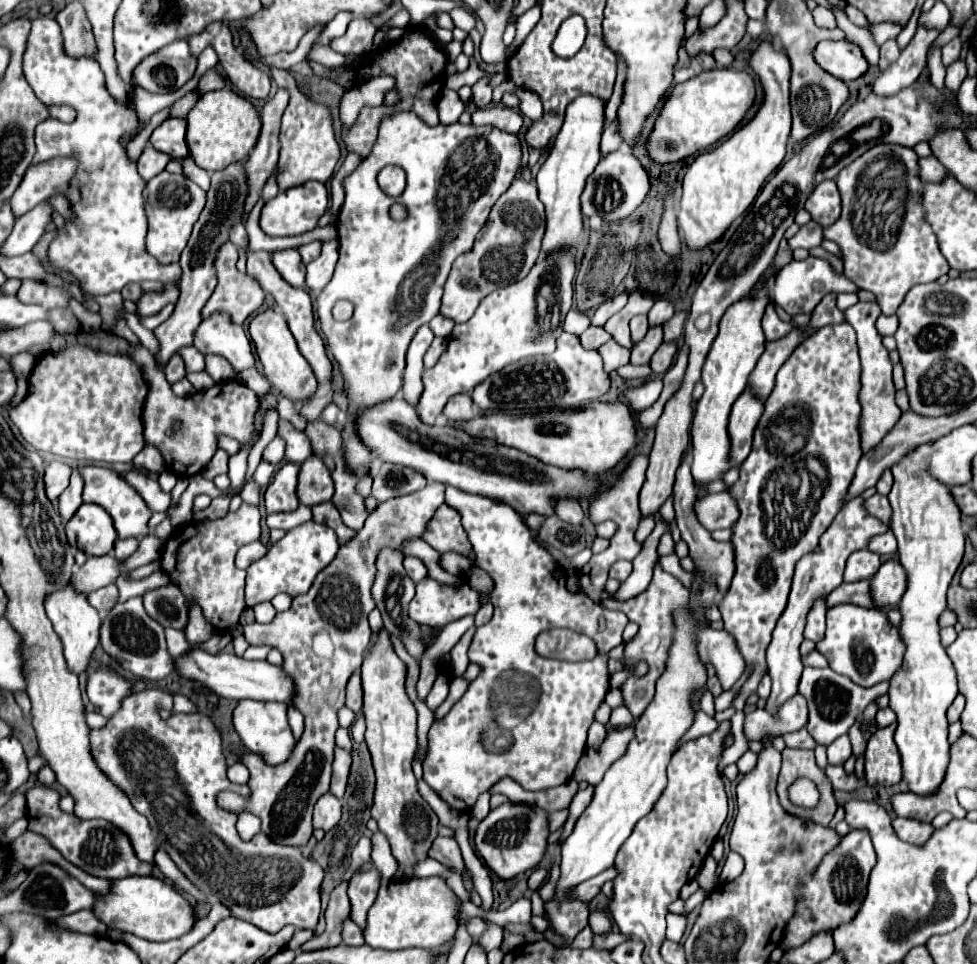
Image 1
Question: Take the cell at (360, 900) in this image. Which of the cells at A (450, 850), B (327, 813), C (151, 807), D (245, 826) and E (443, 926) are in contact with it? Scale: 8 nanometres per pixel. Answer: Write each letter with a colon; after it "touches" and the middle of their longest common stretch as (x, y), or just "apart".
A: apart
B: apart
C: apart
D: apart
E: touches (371, 905)

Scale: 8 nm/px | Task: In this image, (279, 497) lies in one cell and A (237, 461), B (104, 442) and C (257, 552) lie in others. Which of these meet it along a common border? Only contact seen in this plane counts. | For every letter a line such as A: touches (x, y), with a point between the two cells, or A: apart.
A: apart
B: apart
C: apart

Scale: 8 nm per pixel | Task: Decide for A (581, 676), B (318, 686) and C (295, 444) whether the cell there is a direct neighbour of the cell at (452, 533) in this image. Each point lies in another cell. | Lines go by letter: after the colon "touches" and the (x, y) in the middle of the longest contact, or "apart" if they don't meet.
A: touches (462, 527)
B: touches (430, 520)
C: apart

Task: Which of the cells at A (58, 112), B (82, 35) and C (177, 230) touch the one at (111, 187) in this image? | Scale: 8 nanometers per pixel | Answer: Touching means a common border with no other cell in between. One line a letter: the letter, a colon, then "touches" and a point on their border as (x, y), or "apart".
A: touches (64, 120)
B: touches (62, 44)
C: touches (158, 260)

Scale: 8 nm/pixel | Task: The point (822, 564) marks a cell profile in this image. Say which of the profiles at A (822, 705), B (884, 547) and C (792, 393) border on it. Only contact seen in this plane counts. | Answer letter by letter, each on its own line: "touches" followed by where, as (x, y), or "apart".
A: touches (799, 680)
B: touches (874, 536)
C: touches (791, 587)

